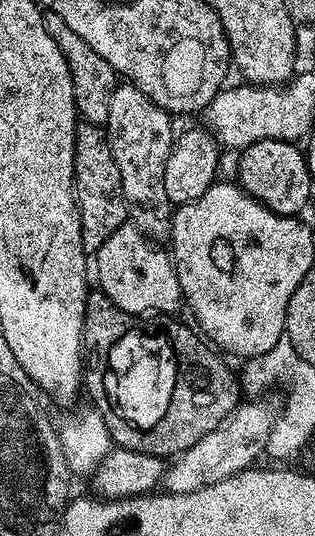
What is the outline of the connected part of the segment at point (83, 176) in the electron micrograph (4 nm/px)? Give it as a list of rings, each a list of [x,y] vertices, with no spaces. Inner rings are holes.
[[[78,123],[73,151],[73,190],[77,197],[77,213],[81,219],[81,237],[86,253],[96,254],[99,246],[127,222],[125,199],[121,196],[119,166],[111,154],[109,137],[100,127]]]

